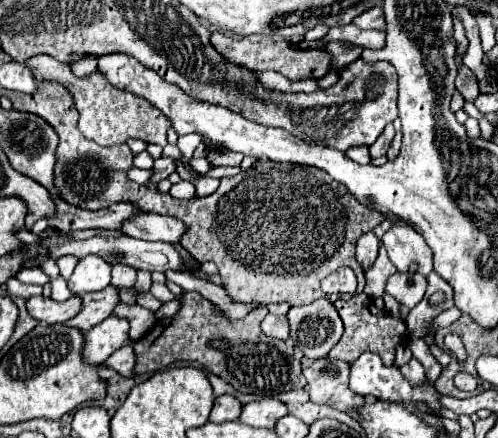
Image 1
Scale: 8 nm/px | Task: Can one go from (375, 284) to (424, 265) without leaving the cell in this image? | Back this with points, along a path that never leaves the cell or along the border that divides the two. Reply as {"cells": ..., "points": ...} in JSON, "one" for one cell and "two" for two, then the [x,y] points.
{"cells":"two","points":[[381,245],[384,245],[384,248],[386,249],[386,252],[388,253],[388,256],[390,257],[392,264],[396,266],[397,271]]}

